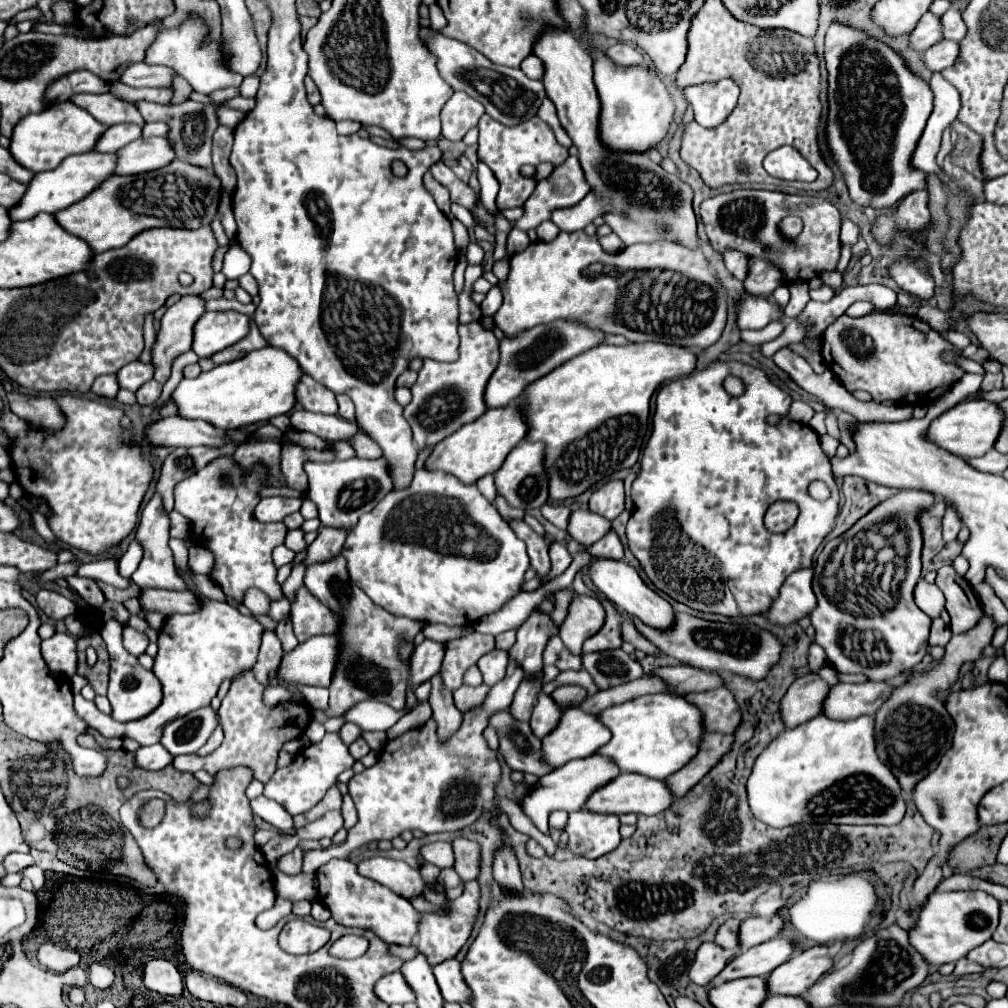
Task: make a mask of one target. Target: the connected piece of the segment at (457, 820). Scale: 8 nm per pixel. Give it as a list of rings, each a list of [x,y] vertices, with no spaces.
[[[510,660],[506,676],[490,690],[490,696],[480,708],[464,714],[462,728],[446,744],[438,742],[436,724],[432,718],[424,726],[402,734],[394,742],[388,742],[380,760],[372,768],[354,774],[348,782],[350,796],[358,810],[358,822],[350,828],[346,842],[324,850],[306,850],[302,870],[316,872],[332,858],[348,858],[354,848],[374,840],[392,840],[404,830],[420,830],[424,834],[446,830],[456,832],[478,820],[486,804],[494,802],[496,782],[500,778],[498,754],[488,748],[482,730],[486,728],[492,712],[510,708],[522,678],[522,668],[518,662]]]

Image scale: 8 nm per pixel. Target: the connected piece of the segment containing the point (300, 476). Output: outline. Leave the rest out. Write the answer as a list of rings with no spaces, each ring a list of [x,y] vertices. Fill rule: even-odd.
[[[286,440],[282,444],[282,452],[280,452],[280,474],[284,476],[286,486],[306,492],[308,476],[304,472],[304,464],[306,462],[332,462],[332,460],[334,460],[334,454],[328,450],[304,448],[298,444],[290,444]]]

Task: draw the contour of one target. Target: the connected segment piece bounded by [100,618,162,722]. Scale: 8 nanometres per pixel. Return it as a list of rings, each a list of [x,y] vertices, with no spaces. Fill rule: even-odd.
[[[110,618],[100,626],[100,636],[106,642],[111,660],[108,700],[112,706],[112,718],[126,722],[126,720],[136,720],[150,714],[162,700],[162,686],[160,686],[160,680],[150,670],[144,670],[138,664],[136,656],[126,652],[126,648],[122,646],[122,630],[124,626],[116,618]]]

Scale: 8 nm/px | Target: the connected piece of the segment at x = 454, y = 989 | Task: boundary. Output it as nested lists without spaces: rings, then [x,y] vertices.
[[[448,958],[446,962],[436,964],[434,976],[438,980],[444,1000],[448,1002],[468,1002],[470,1000],[470,990],[466,988],[466,982],[462,980],[460,962],[456,958]]]

